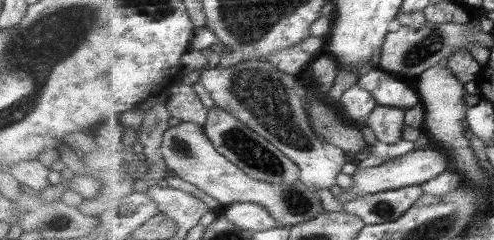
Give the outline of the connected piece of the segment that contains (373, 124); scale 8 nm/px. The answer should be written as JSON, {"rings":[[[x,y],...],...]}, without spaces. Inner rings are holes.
{"rings":[[[377,104],[364,123],[374,131],[376,139],[388,145],[395,145],[403,139],[405,112],[404,108]]]}

